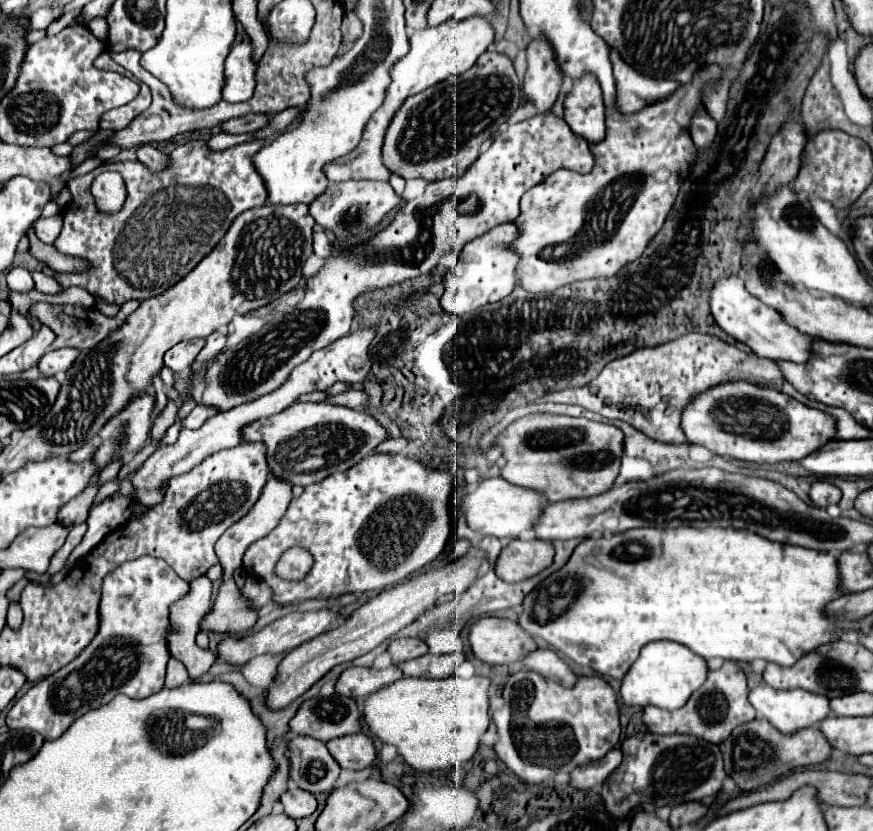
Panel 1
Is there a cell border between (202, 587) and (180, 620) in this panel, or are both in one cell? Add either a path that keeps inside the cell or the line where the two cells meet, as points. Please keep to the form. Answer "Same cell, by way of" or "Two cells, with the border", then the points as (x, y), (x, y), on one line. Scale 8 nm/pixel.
Same cell, by way of (195, 606)

